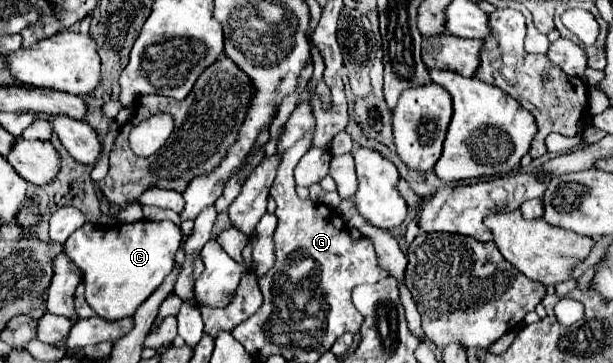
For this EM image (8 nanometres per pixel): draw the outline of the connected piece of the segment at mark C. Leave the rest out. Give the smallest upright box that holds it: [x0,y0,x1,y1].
[65,220,183,320]

